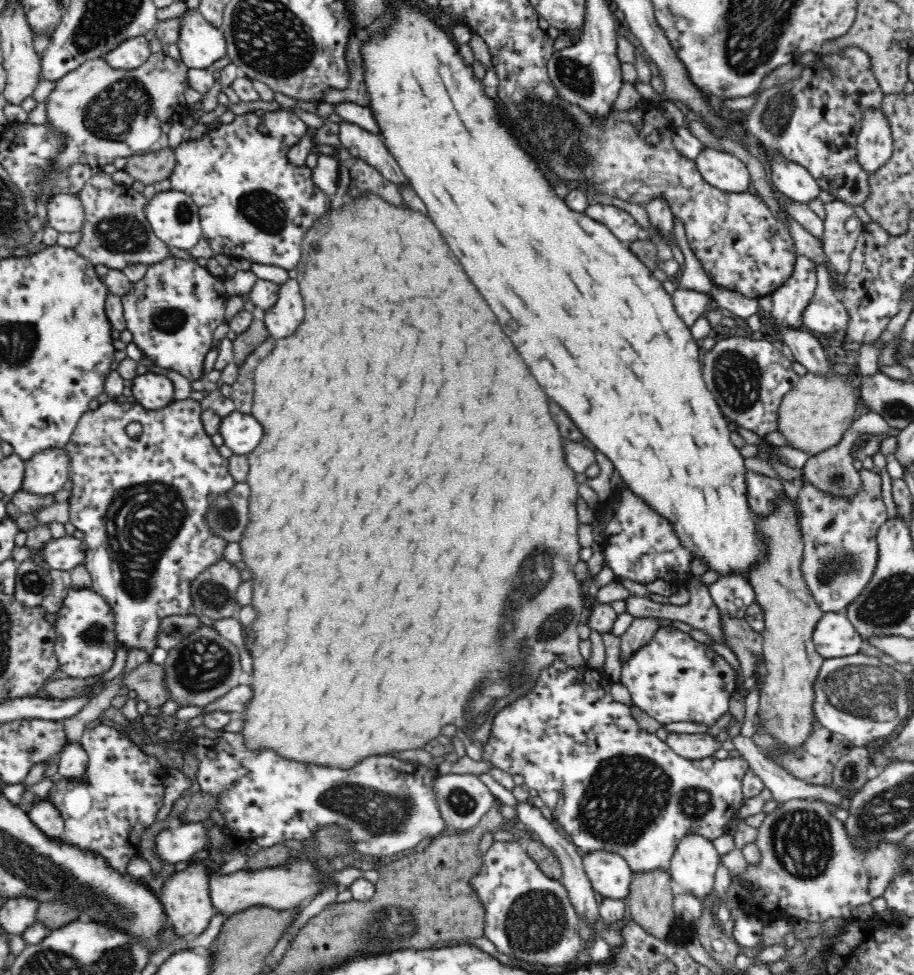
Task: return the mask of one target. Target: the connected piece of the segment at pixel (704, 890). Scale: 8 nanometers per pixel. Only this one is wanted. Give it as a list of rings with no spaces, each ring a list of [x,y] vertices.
[[[690,833],[676,847],[669,873],[676,894],[694,896],[701,902],[714,891],[720,854],[713,841]]]

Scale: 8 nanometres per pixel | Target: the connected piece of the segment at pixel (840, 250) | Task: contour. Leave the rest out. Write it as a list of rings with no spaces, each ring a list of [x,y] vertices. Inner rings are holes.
[[[838,199],[825,202],[826,218],[823,220],[823,244],[825,255],[840,275],[848,272],[852,251],[864,224],[855,208]]]

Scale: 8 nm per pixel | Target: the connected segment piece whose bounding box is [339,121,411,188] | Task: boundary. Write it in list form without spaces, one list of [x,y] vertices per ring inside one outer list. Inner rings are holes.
[[[344,121],[339,124],[339,139],[342,147],[349,150],[352,156],[365,160],[370,166],[378,169],[386,180],[390,180],[398,188],[411,188],[409,180],[403,175],[402,169],[387,149],[382,137]]]

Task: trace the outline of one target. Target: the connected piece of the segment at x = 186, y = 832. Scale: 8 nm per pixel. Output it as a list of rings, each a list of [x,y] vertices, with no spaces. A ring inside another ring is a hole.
[[[201,822],[181,823],[177,828],[161,830],[155,836],[153,851],[161,864],[176,865],[204,850],[206,844],[209,844],[208,836]]]

